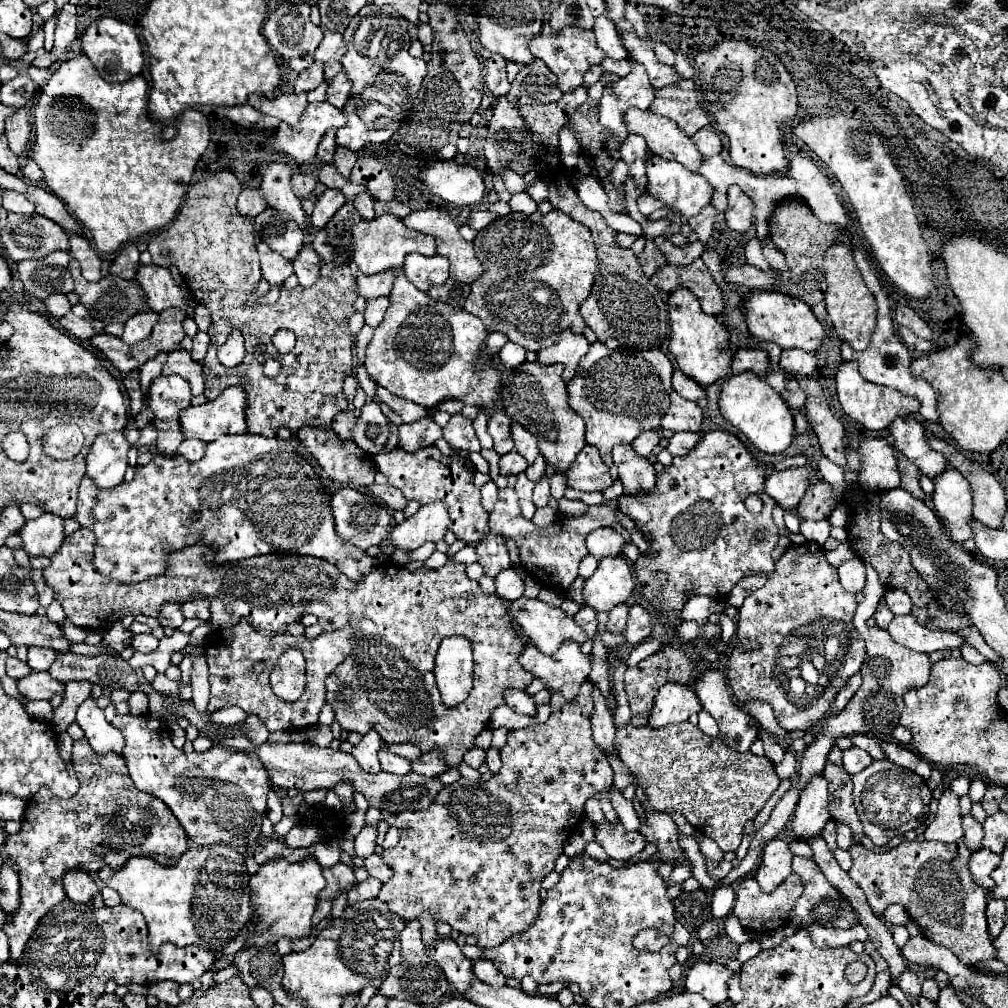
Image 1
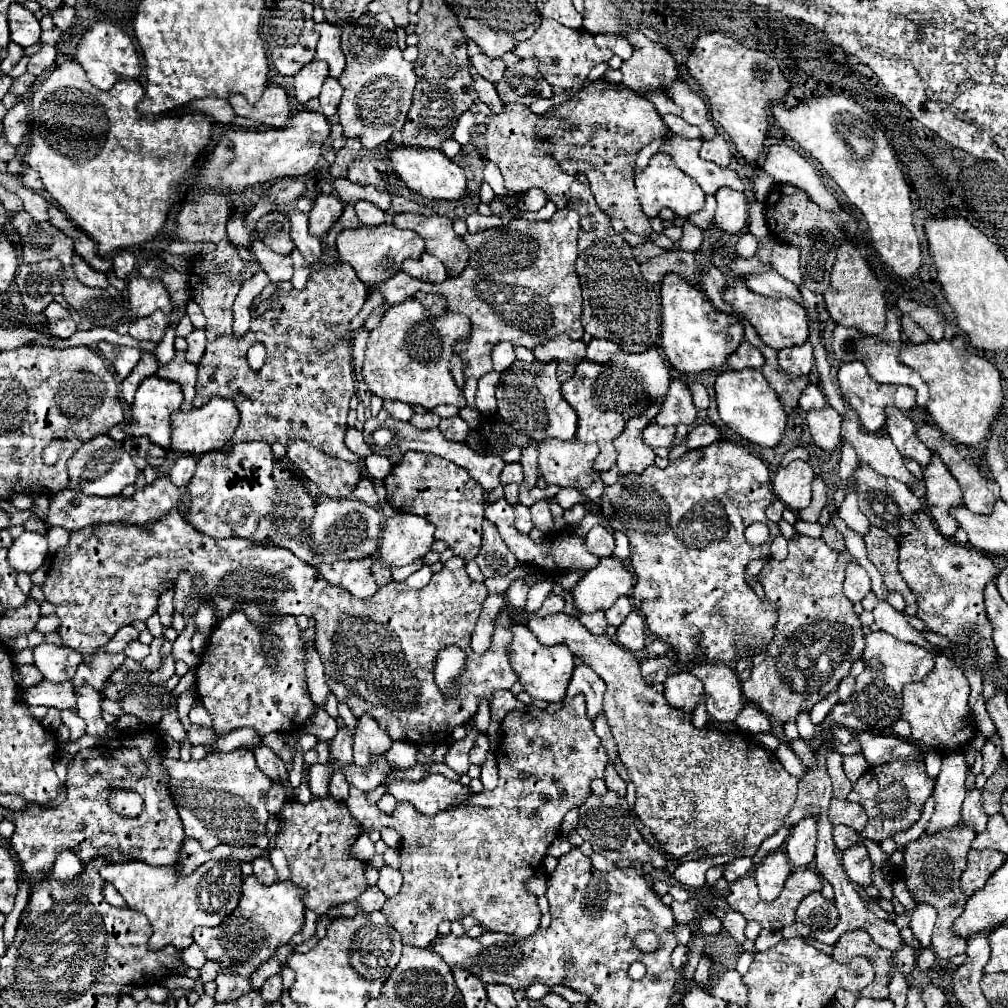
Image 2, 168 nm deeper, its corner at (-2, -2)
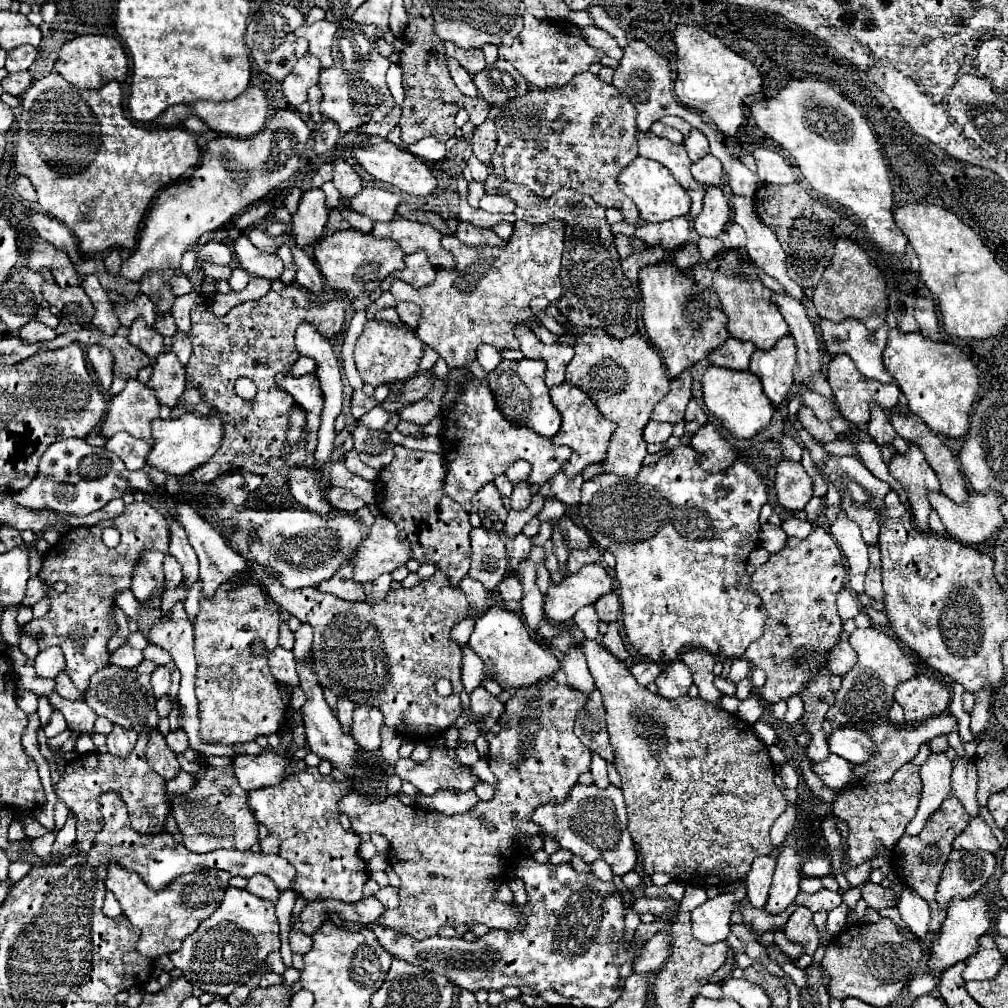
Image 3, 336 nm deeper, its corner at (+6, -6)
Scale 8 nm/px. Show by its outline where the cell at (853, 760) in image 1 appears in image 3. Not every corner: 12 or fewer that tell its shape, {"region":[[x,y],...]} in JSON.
{"region":[[829,754],[811,770],[831,790],[847,786],[849,762]]}

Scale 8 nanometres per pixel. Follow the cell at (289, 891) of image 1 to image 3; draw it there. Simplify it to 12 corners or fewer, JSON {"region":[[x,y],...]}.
{"region":[[239,888],[169,954],[229,996],[279,950],[275,904]]}

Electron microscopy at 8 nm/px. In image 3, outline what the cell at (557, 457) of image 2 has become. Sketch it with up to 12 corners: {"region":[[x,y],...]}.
{"region":[[469,374],[443,410],[443,492],[471,498],[517,458],[533,484],[571,448],[507,422]]}

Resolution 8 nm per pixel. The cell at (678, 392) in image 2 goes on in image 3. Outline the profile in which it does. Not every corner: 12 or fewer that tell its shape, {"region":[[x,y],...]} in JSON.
{"region":[[691,368],[671,380],[651,420],[681,422],[691,400]]}

